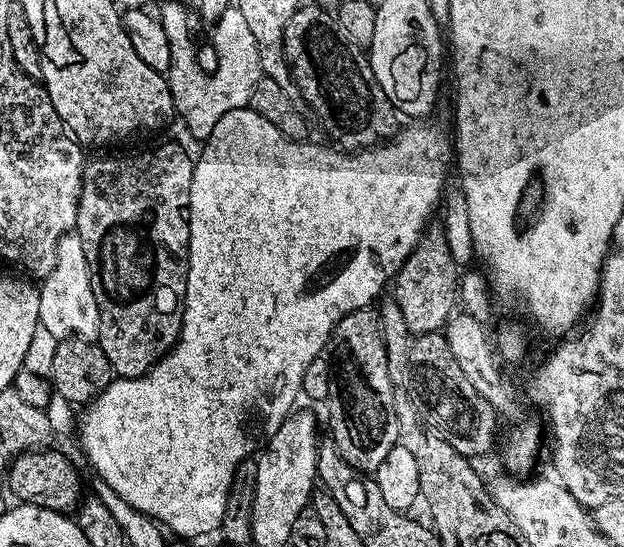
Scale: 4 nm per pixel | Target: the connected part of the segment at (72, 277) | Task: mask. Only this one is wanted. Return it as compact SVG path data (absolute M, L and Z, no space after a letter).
M75 233L63 235L58 241L54 269L50 269L50 273L39 284L38 290L40 326L50 329L56 339L99 336L100 318L98 305L94 301L94 289L90 289L90 265L86 265L82 241Z

